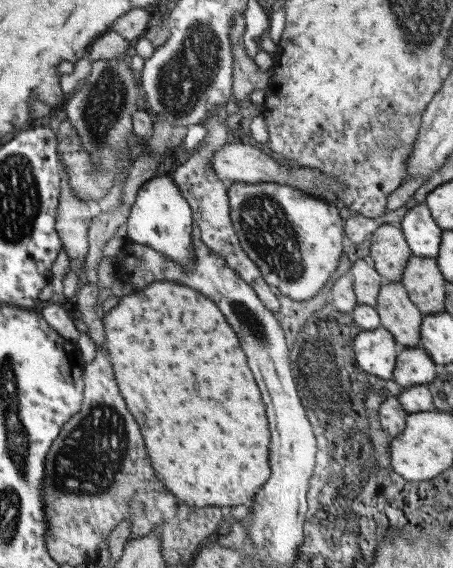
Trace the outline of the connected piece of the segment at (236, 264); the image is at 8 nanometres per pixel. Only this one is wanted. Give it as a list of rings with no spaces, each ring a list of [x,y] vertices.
[[[209,113],[200,124],[203,125],[205,131],[207,131],[204,140],[196,148],[197,152],[193,153],[187,162],[177,165],[172,178],[175,180],[175,184],[177,184],[179,190],[181,190],[181,194],[183,194],[183,197],[187,200],[190,208],[193,210],[192,219],[195,220],[199,231],[201,231],[201,240],[203,240],[214,253],[226,259],[229,267],[255,291],[255,294],[259,296],[259,299],[261,299],[261,302],[265,304],[267,309],[271,310],[273,313],[278,313],[280,309],[278,293],[265,282],[258,266],[245,254],[245,250],[241,247],[238,235],[234,230],[229,209],[229,183],[219,178],[219,176],[215,174],[213,166],[211,166],[213,153],[228,143],[228,130],[225,126],[225,118],[217,116],[215,113]]]

